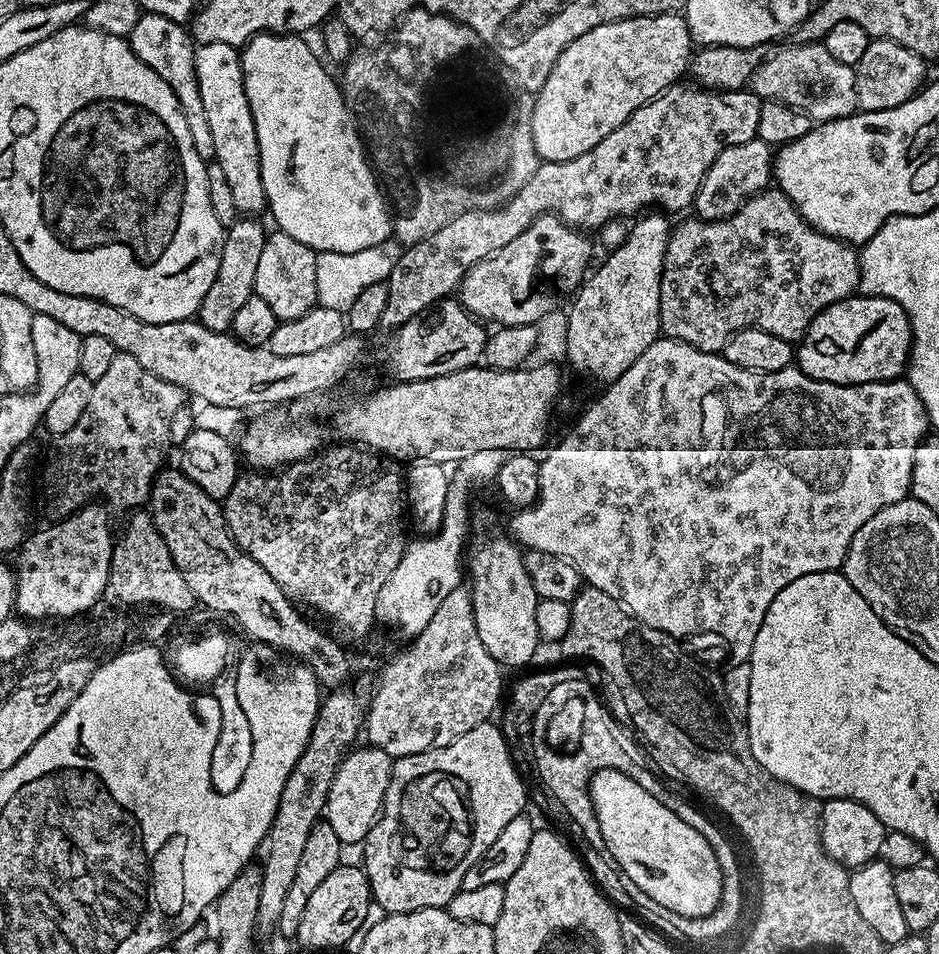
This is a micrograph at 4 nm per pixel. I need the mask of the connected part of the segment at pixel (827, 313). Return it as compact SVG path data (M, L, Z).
M853 294L826 306L826 310L816 315L798 341L794 360L800 371L805 372L812 380L821 380L831 384L865 384L901 379L908 367L908 354L911 349L910 322L902 306L898 306L898 302L881 296Z

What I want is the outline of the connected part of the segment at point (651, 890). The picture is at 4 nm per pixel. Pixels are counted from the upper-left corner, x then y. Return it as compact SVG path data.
M607 768L606 770L598 770L594 774L592 779L592 785L590 786L590 794L592 795L592 801L594 802L594 812L598 814L598 826L602 826L602 838L606 838L606 846L608 847L607 855L609 857L613 856L616 859L616 864L618 867L624 871L622 874L624 880L629 880L630 882L635 882L638 886L638 890L645 897L648 895L654 903L660 908L665 908L666 911L670 912L673 917L675 916L685 916L686 918L702 918L704 915L709 915L715 910L719 905L719 900L722 898L723 890L723 878L722 871L720 871L718 866L718 858L715 856L714 850L711 849L709 842L706 842L702 834L693 827L686 824L680 824L678 830L680 830L680 836L652 836L648 837L647 832L655 826L656 820L655 816L662 812L658 798L654 798L650 794L649 790L644 789L634 782L634 778L630 778L627 772L619 772L613 768Z

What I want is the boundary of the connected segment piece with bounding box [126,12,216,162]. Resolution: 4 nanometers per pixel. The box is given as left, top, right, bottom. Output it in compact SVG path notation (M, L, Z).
M144 12L126 39L136 57L146 66L150 66L150 70L154 70L154 74L158 74L158 78L162 78L174 90L180 109L183 110L186 122L190 126L190 138L194 138L194 150L198 150L198 154L205 162L215 161L214 137L210 134L210 122L206 120L206 110L202 108L202 94L198 90L197 45L194 43L191 31L179 20L171 20L162 14Z

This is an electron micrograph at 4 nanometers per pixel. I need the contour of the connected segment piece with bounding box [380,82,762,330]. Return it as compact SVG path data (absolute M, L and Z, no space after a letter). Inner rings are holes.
M684 83L672 84L659 96L634 110L634 114L630 114L630 118L626 118L626 122L622 122L614 134L606 134L606 138L602 138L594 150L586 150L586 154L578 154L578 158L570 158L566 162L541 163L533 177L499 208L458 214L458 218L446 222L442 230L434 230L430 238L422 238L422 242L407 245L403 249L404 253L395 257L386 281L390 302L386 302L386 314L382 314L381 325L385 329L388 327L388 330L395 330L406 322L423 317L423 312L431 304L439 305L447 301L451 297L448 295L451 292L453 295L454 290L459 289L464 275L471 268L487 256L502 250L502 246L514 242L514 238L518 238L518 234L522 234L522 230L526 230L540 216L558 216L577 230L598 230L611 220L632 215L635 217L645 210L663 210L673 214L683 208L691 209L698 194L698 186L702 186L702 178L706 178L706 170L710 170L714 158L718 158L718 154L730 146L756 139L762 101L751 90L717 92Z

